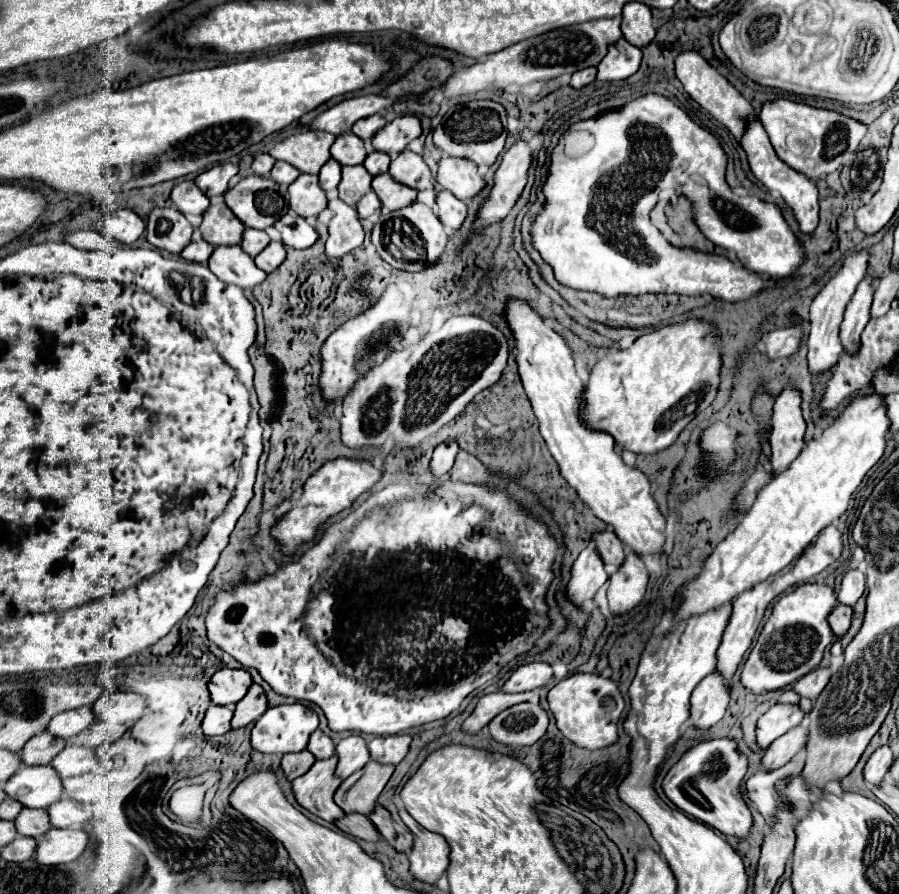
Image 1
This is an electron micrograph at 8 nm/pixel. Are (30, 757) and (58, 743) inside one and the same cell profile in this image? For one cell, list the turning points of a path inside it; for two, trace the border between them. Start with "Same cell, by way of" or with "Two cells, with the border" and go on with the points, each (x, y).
Same cell, by way of (44, 753)

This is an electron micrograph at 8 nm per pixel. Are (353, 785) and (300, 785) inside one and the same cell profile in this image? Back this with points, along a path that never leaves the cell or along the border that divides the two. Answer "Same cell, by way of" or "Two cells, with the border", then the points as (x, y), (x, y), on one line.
Two cells, with the border (343, 781), (340, 784), (340, 787), (336, 790), (333, 799), (334, 802), (345, 812), (345, 814)

